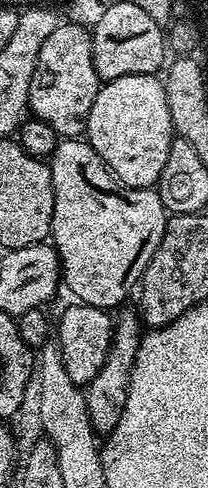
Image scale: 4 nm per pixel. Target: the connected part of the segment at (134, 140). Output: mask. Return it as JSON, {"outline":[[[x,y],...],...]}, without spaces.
{"outline":[[[128,75],[102,82],[101,88],[97,90],[95,105],[91,105],[87,142],[93,146],[95,153],[99,153],[99,157],[120,183],[127,187],[152,188],[163,173],[163,165],[167,165],[167,153],[174,138],[171,113],[167,109],[165,84],[157,75]]]}

